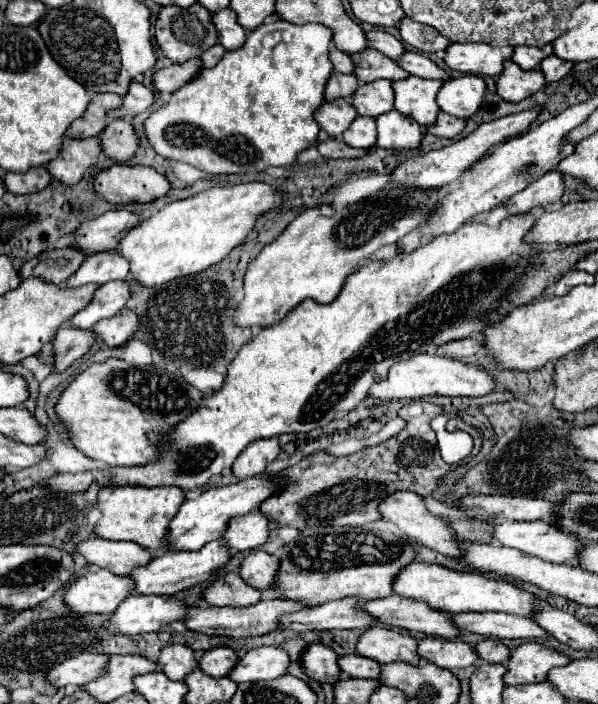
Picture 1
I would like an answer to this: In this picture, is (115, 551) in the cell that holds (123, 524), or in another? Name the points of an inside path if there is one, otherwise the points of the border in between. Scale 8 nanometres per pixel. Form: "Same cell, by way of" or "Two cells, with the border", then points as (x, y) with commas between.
Two cells, with the border (95, 537), (100, 537), (106, 540), (136, 543), (140, 546), (143, 546), (144, 548), (147, 548), (148, 550), (151, 550), (153, 553)

